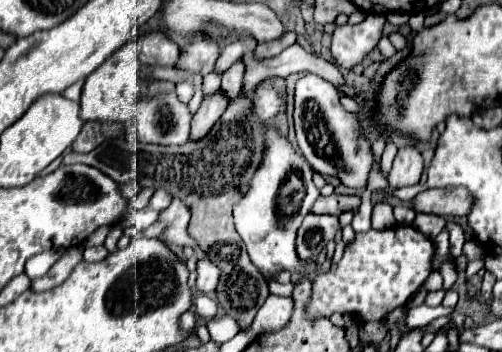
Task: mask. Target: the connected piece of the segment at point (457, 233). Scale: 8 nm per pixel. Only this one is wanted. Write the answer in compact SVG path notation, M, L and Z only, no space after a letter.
M448 222L446 228L450 232L450 256L458 258L462 254L462 246L464 246L464 230L454 222Z

